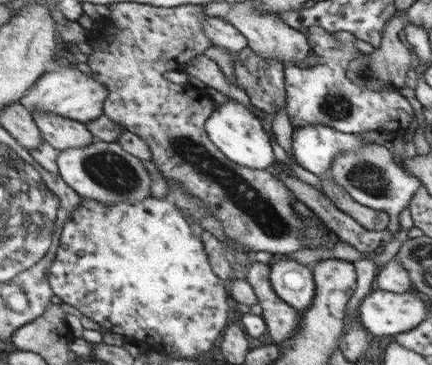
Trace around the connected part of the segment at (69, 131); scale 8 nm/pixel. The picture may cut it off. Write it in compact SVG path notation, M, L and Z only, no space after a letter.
M36 111L32 113L43 139L54 149L59 152L66 149L78 149L78 147L87 147L96 140L91 130L88 130L83 123L53 114L36 113Z

